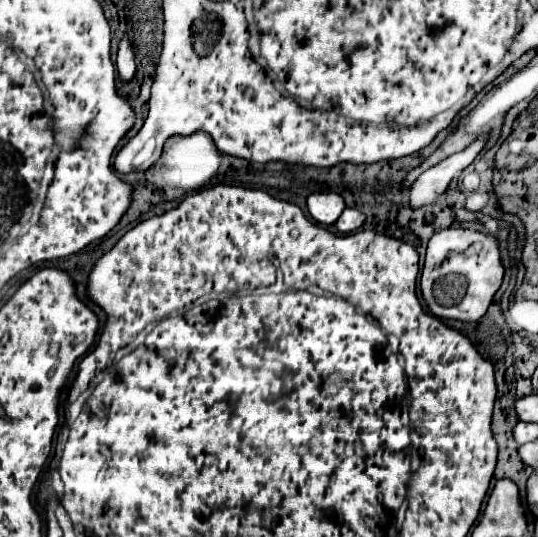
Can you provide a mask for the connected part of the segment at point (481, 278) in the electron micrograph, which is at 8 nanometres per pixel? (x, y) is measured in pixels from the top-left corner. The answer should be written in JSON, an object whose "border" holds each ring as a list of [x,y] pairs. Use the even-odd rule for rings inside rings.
{"border":[[[448,228],[436,232],[426,250],[426,262],[420,276],[420,292],[428,310],[444,320],[476,322],[480,320],[496,290],[502,284],[504,268],[500,264],[500,252],[496,238],[480,232]]]}

